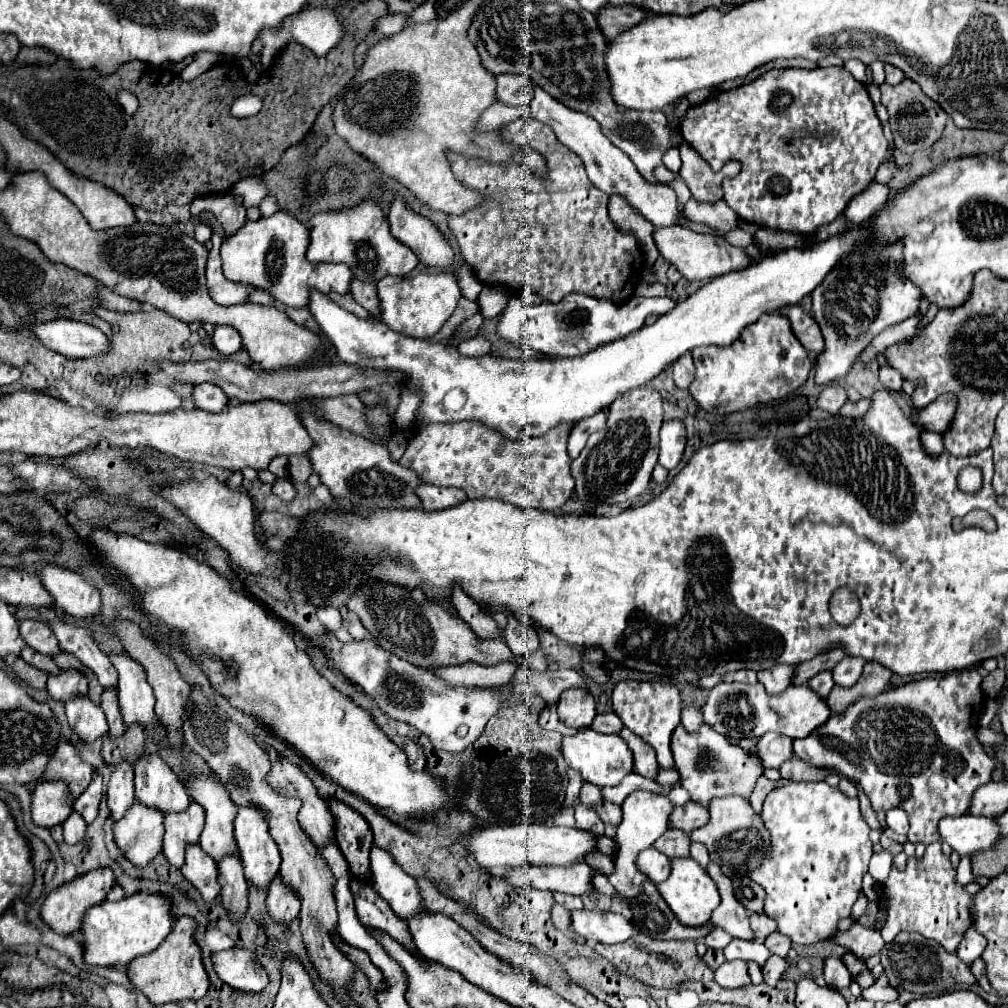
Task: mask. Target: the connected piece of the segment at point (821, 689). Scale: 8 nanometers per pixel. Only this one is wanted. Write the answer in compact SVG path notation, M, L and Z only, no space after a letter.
M825 671L825 673L819 673L815 675L813 679L809 679L809 687L823 699L827 699L827 695L831 693L831 689L835 687L835 681L831 677L831 671Z

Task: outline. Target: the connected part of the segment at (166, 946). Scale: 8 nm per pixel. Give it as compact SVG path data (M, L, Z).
M177 917L173 931L169 937L163 941L159 949L155 949L149 955L137 957L135 961L129 963L127 973L131 983L155 1005L167 1005L167 1003L179 1003L185 999L199 1001L207 995L209 991L209 977L203 967L201 959L201 949L195 941L195 931L197 931L197 921L193 917Z

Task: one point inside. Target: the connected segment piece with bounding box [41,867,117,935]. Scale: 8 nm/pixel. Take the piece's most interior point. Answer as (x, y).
(63, 910)

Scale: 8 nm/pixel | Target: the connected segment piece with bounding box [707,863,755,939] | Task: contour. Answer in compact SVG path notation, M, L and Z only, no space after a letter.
M709 865L707 873L711 875L711 879L717 883L719 893L721 893L721 905L713 911L711 922L715 926L731 933L733 937L741 937L741 939L755 939L749 927L749 917L745 907L735 899L733 893L733 883L729 877L725 877L721 873L721 869L717 865Z

